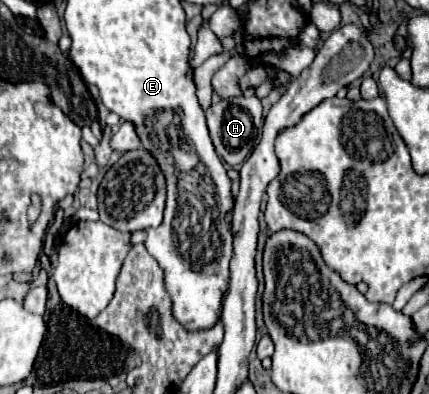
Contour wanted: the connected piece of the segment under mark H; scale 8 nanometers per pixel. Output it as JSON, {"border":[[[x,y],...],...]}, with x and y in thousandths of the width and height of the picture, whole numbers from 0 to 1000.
{"border":[[[555,244],[555,249],[531,249],[531,254],[513,254],[503,264],[494,264],[480,284],[480,305],[485,305],[485,330],[490,330],[490,350],[499,360],[503,386],[536,416],[564,416],[573,406],[573,396],[587,386],[606,325],[615,315],[615,294],[611,294],[611,264],[597,244]]]}

